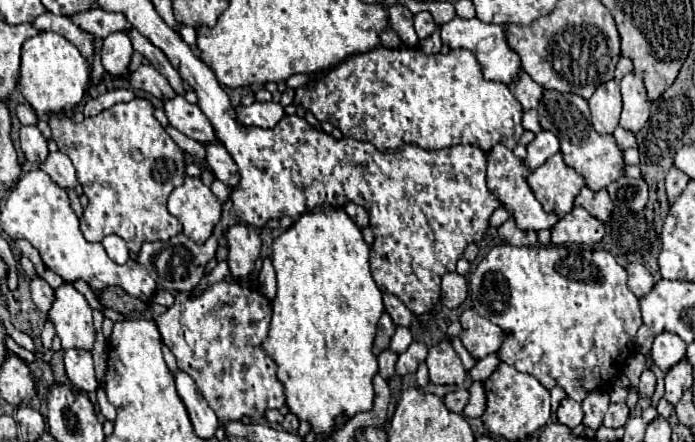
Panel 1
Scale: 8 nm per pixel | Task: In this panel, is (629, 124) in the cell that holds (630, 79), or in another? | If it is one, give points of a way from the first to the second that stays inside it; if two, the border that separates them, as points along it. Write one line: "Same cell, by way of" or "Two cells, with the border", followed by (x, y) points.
Same cell, by way of (633, 102)

